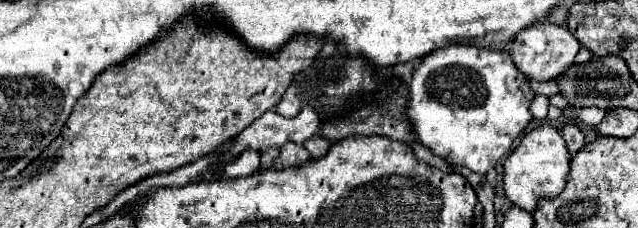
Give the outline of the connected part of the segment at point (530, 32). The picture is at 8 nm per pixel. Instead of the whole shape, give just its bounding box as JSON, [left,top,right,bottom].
[511,21,581,81]

